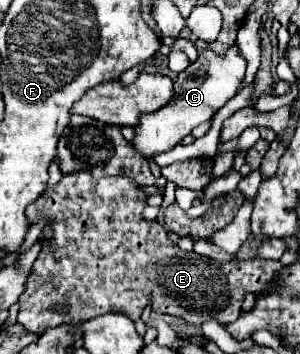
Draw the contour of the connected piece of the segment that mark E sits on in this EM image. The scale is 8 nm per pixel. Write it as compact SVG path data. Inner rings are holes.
M70 173L70 175L64 175L58 185L54 189L46 189L34 203L30 203L26 207L26 217L30 223L38 223L40 219L44 217L54 217L54 223L52 223L52 229L54 229L54 241L48 243L48 241L42 241L42 253L38 255L38 259L34 261L32 265L32 271L28 275L28 283L26 283L26 291L22 293L20 297L20 311L18 311L18 321L30 331L30 333L36 333L36 335L42 335L48 327L58 327L58 325L64 325L64 323L82 323L82 321L90 321L98 315L106 315L106 313L126 313L128 317L132 317L132 321L136 321L146 303L152 301L152 311L156 313L168 313L168 315L176 315L192 325L202 325L202 321L208 321L208 319L216 319L218 323L222 325L228 325L230 321L236 321L240 311L242 311L242 305L238 305L238 301L242 301L248 293L254 293L254 295L264 295L272 289L274 281L276 281L276 273L282 269L282 263L280 261L268 261L268 259L254 259L254 261L230 261L230 263L218 263L214 259L208 259L208 257L202 257L202 255L196 255L196 253L184 253L180 251L166 235L166 229L154 221L154 223L146 223L142 219L142 209L146 205L146 195L140 191L140 187L130 179L130 177L104 177L104 179L94 179L90 177L90 173ZM60 303L60 305L66 305L62 311L54 311L52 307Z

